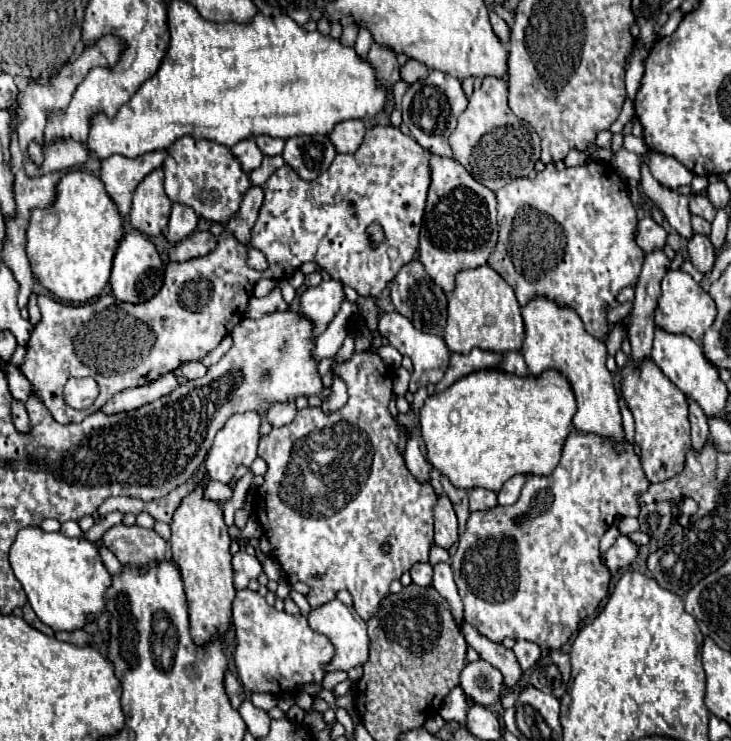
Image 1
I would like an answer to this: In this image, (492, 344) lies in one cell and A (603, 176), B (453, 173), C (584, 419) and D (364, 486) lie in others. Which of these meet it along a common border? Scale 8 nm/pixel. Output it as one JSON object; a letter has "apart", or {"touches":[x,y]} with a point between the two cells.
{"A":{"touches":[507,282]},"B":{"touches":[462,270]},"C":{"touches":[524,328]},"D":"apart"}

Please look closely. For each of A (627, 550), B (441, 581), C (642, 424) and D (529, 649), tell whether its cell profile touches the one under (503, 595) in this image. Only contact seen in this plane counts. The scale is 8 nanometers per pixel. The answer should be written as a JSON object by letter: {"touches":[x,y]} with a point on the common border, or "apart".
{"A":{"touches":[605,565]},"B":{"touches":[458,591]},"C":{"touches":[644,471]},"D":{"touches":[531,641]}}

